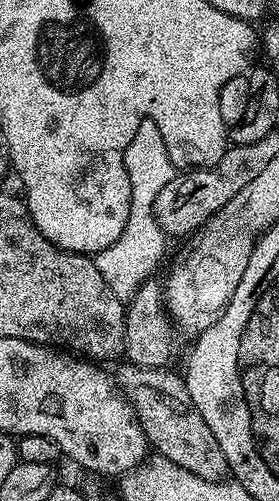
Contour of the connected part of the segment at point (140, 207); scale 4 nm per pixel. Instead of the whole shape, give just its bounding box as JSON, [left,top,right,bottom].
[94,119,178,302]

